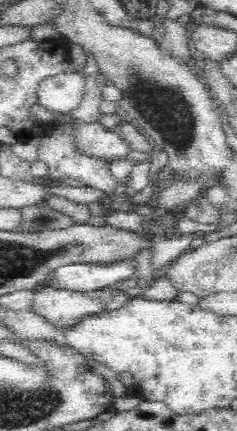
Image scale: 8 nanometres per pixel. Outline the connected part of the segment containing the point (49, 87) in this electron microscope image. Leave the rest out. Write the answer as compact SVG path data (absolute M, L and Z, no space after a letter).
M63 71L40 80L34 88L36 102L45 110L71 114L79 108L85 92L81 71Z

